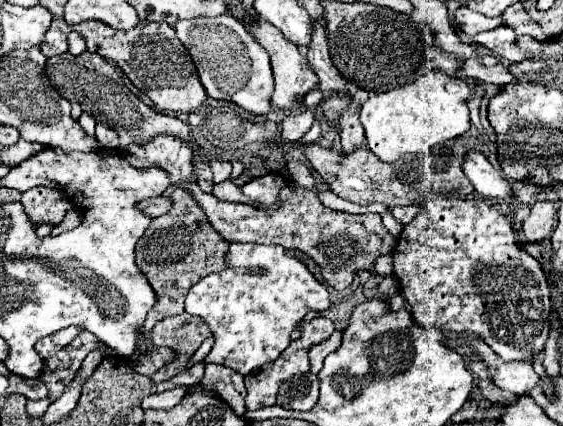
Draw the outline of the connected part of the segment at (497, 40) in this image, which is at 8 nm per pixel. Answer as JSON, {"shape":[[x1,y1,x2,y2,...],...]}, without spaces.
{"shape":[[501,26,493,32,485,32,481,36,475,36,473,42,487,46,499,58,505,58,509,62,521,62,521,60,529,58,529,54,521,52,521,48,515,44,515,30,511,26]]}

